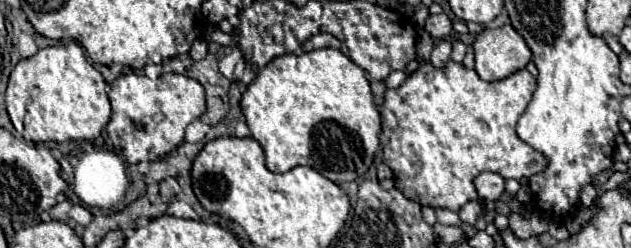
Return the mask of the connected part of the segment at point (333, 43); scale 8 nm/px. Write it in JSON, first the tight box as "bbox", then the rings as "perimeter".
{"bbox":[302,33,342,51],"perimeter":[[[320,33],[320,35],[314,35],[310,37],[304,45],[302,45],[302,51],[314,51],[314,49],[322,49],[322,47],[332,47],[332,49],[340,49],[342,43],[330,35],[330,33]]]}

